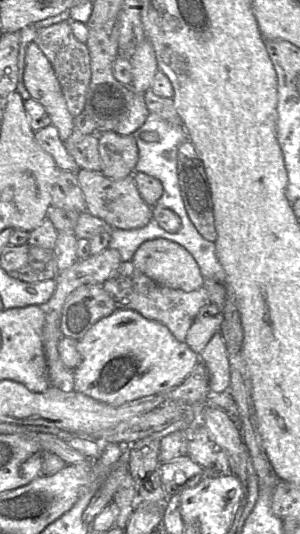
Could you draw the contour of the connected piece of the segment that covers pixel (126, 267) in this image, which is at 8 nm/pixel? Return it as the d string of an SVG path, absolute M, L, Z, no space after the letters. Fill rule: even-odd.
M131 260L119 265L104 282L103 289L113 298L118 307L137 311L145 318L164 324L179 341L185 341L199 310L210 303L209 294L204 286L193 291L161 286L137 269Z

